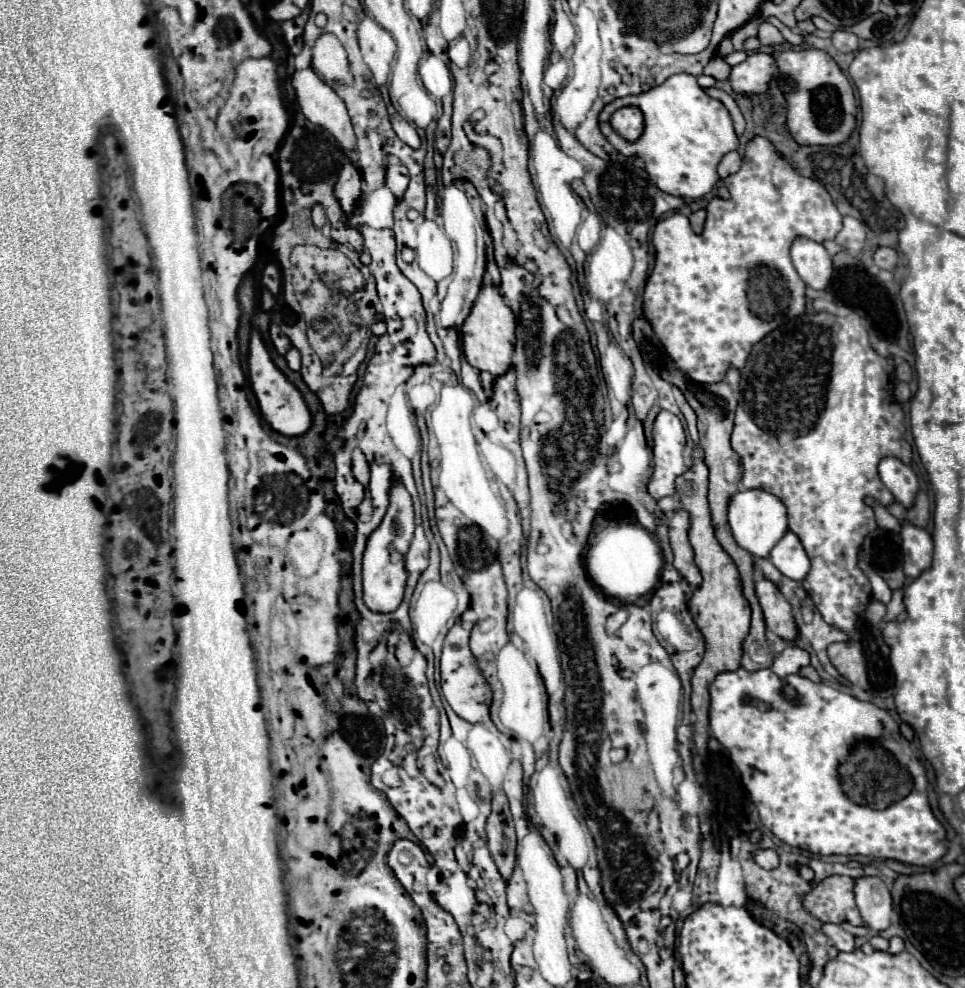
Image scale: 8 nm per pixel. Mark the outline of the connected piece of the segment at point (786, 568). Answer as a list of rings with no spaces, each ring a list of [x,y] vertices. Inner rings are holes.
[[[786,532],[784,538],[770,550],[770,562],[788,578],[804,580],[810,570],[810,560],[802,548],[802,542],[794,532]]]

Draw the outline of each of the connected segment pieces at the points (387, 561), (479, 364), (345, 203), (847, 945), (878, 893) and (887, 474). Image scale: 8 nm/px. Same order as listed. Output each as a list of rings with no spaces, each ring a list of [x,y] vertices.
[[[392,476],[390,486],[390,506],[386,510],[386,516],[382,524],[372,532],[366,552],[364,552],[364,602],[374,612],[394,612],[398,604],[402,602],[408,570],[406,570],[406,552],[410,546],[410,540],[414,536],[414,510],[412,510],[412,498],[406,492],[404,484],[398,476]]]
[[[486,284],[482,286],[466,322],[462,324],[462,348],[466,360],[478,368],[478,370],[488,370],[492,376],[500,376],[512,366],[512,354],[514,354],[514,314],[504,304],[502,294],[498,292],[496,284]]]
[[[346,162],[338,174],[338,182],[334,186],[334,194],[342,204],[342,210],[350,216],[354,212],[354,202],[360,198],[360,172],[354,168],[352,162]]]
[[[824,924],[822,926],[822,932],[830,938],[830,942],[838,948],[838,950],[842,950],[842,952],[850,952],[850,950],[854,950],[856,946],[854,946],[854,936],[852,934],[848,934],[842,926],[838,926],[838,924]]]
[[[878,876],[854,878],[858,910],[872,930],[884,930],[892,920],[892,896]]]
[[[884,458],[878,466],[878,474],[898,502],[902,502],[906,508],[914,502],[914,496],[918,492],[918,478],[910,466],[898,458]]]

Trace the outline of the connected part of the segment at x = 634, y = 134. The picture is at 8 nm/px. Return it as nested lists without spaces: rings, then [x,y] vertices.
[[[624,106],[612,114],[610,124],[618,136],[628,142],[636,142],[644,132],[644,114],[636,106]]]

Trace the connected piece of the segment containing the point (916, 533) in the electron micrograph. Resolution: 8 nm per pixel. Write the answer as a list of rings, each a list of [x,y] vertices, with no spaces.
[[[904,522],[902,526],[902,552],[904,552],[904,574],[916,578],[930,566],[932,560],[932,536],[928,530]]]

